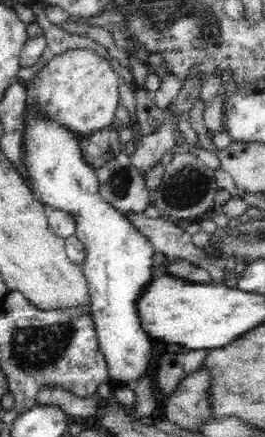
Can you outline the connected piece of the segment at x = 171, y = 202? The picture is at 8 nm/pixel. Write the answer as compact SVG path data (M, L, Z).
M193 152L176 155L163 170L161 184L150 190L150 204L160 211L160 217L175 224L186 224L204 218L216 207L213 197L219 189L215 182L214 170L207 167Z

